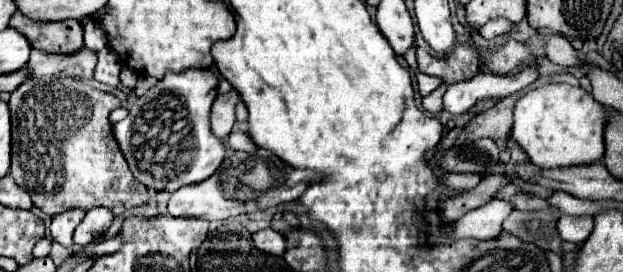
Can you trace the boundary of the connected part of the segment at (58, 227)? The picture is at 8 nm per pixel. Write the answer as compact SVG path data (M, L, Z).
M68 209L64 213L58 213L52 217L52 225L50 225L50 233L52 233L52 239L64 247L74 247L74 241L72 241L72 233L76 229L76 225L84 219L84 211L82 209Z

